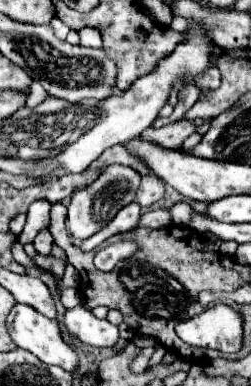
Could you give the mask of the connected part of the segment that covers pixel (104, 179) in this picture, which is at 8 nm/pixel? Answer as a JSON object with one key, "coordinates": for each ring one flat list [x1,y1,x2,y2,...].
{"coordinates":[[111,165,107,171,101,173,97,181,93,181,89,187,79,189,73,193,73,199,69,203,69,219,67,219,67,231,75,239,87,239,95,235,99,229,105,227,105,223,111,221,111,217,117,215,119,209,135,201,135,189,139,187,139,173,133,169,127,169,123,165]]}

